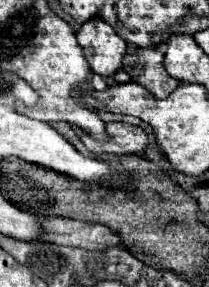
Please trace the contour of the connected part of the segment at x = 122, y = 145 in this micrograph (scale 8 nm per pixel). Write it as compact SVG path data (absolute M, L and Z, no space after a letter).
M106 123L108 141L92 139L86 131L74 125L72 129L80 137L80 141L86 145L86 149L92 153L116 153L116 155L138 153L142 155L146 149L146 133L140 127L128 125L128 123Z

